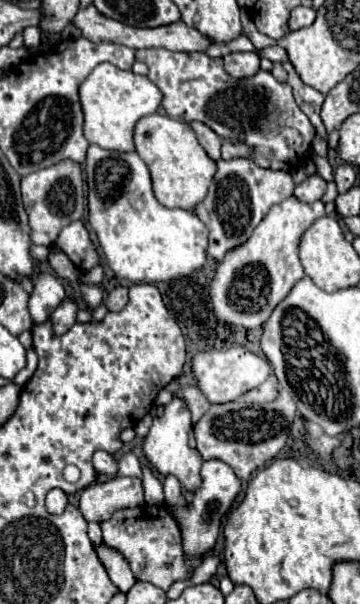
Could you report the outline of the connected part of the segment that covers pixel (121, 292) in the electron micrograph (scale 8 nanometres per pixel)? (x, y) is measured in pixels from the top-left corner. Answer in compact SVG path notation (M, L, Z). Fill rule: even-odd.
M115 287L109 295L107 295L107 299L105 299L105 307L109 309L109 311L121 311L125 305L127 305L127 301L129 301L129 297L127 297L127 287Z

